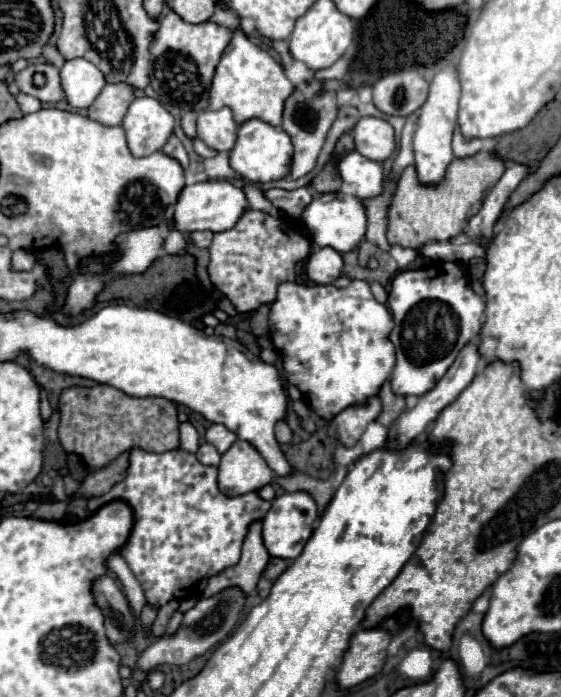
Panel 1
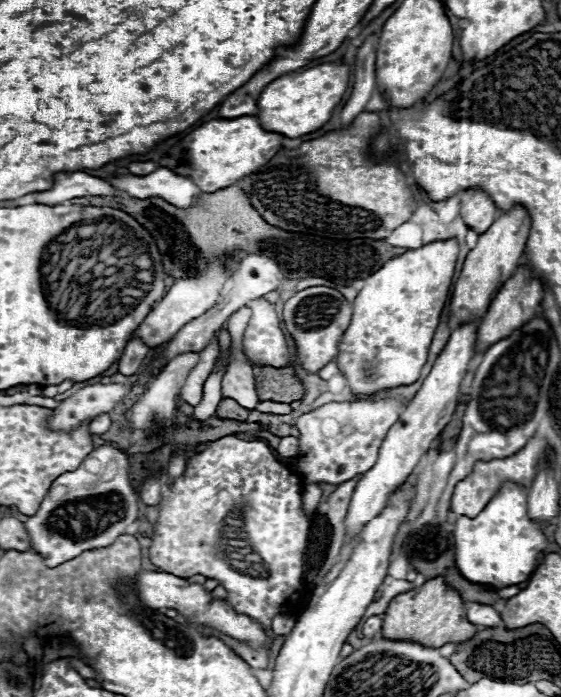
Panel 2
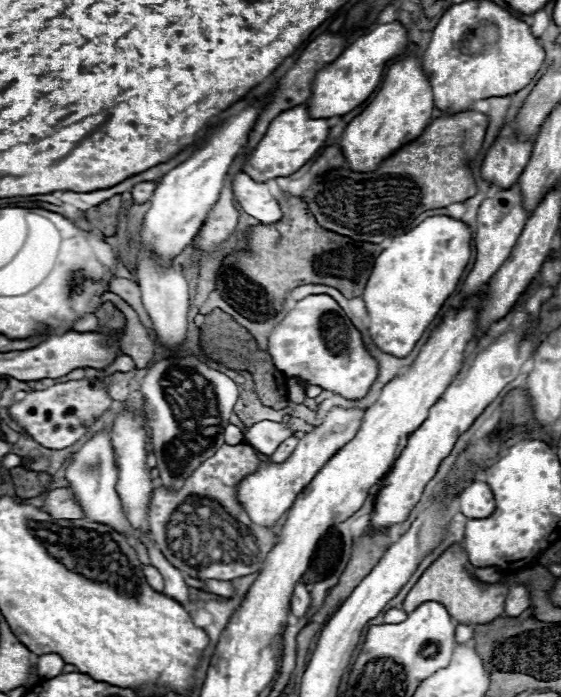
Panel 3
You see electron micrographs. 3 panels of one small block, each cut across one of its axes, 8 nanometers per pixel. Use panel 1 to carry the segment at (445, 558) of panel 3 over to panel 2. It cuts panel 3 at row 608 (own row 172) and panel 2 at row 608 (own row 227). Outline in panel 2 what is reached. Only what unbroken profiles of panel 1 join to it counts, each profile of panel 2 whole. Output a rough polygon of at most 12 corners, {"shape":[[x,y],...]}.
{"shape":[[442,576],[396,596],[384,638],[424,646],[476,634]]}

